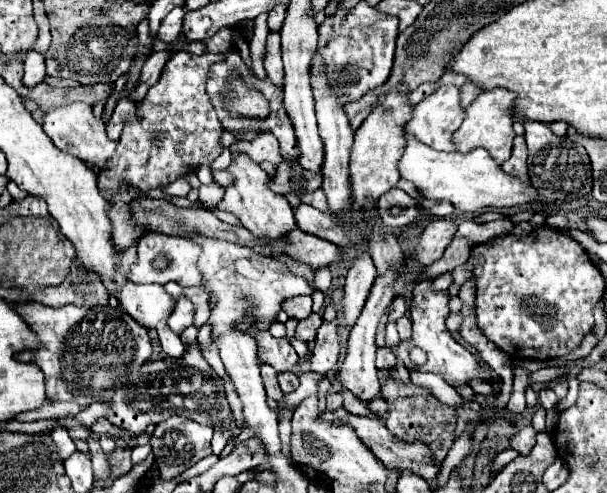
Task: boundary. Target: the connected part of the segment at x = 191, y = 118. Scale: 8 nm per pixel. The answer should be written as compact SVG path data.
M175 52L159 82L151 86L147 96L137 104L135 116L125 126L117 142L119 150L115 152L115 158L111 158L107 170L103 170L97 178L99 190L113 204L111 222L115 226L115 246L119 246L119 250L123 246L131 246L131 242L145 234L145 230L139 230L139 226L131 222L131 214L123 210L131 198L137 198L141 192L149 192L151 188L175 182L177 178L185 176L189 168L202 164L210 167L223 152L223 126L215 114L205 86L211 66L224 61L225 57L225 54L204 53L197 56Z

